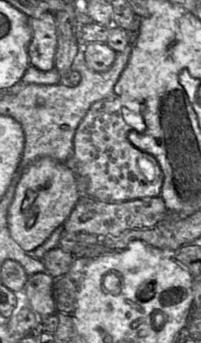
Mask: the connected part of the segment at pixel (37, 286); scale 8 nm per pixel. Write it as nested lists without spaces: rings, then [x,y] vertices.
[[[35,273],[28,277],[23,288],[28,298],[28,305],[39,318],[56,313],[56,305],[53,296],[54,280],[49,273]]]

